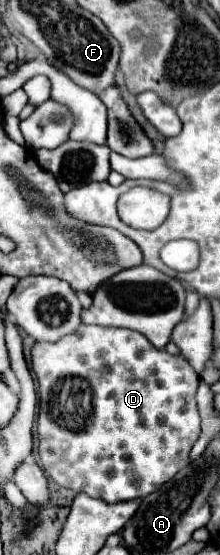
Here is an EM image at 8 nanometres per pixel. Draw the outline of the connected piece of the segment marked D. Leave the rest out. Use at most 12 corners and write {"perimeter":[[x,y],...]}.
{"perimeter":[[134,330],[32,346],[46,476],[108,504],[190,460],[198,372]]}

